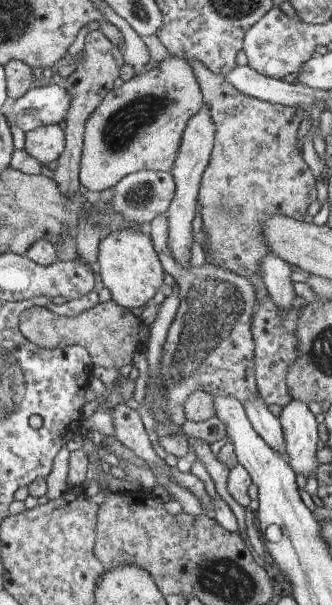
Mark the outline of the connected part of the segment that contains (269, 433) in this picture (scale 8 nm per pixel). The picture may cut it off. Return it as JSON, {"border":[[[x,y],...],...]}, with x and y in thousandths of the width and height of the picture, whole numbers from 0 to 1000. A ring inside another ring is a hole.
{"border":[[[768,655],[762,661],[738,661],[741,686],[762,699],[765,709],[840,750],[861,757],[858,726],[852,724],[849,698],[810,678],[810,668],[786,655]]]}

